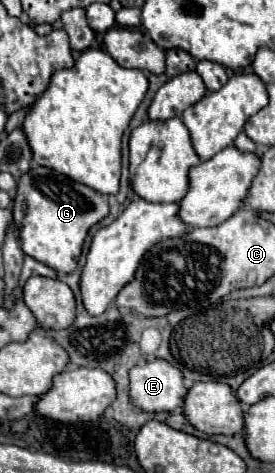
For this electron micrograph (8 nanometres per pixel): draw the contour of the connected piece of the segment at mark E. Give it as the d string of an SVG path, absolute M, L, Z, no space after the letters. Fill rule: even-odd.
M153 360L131 368L131 402L145 412L175 410L183 406L187 388L179 368L167 360Z

